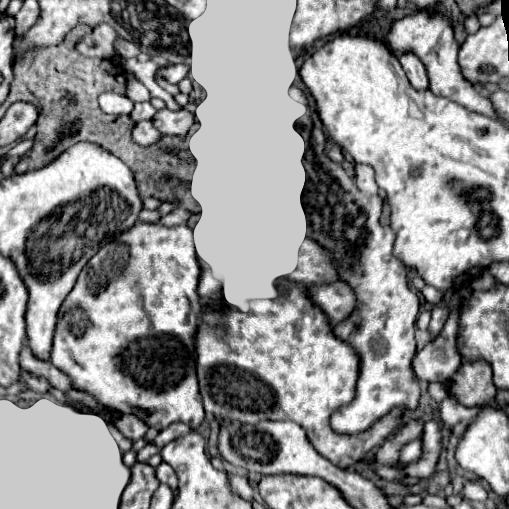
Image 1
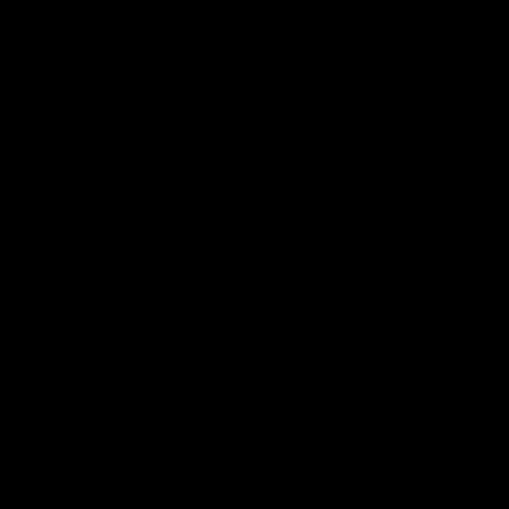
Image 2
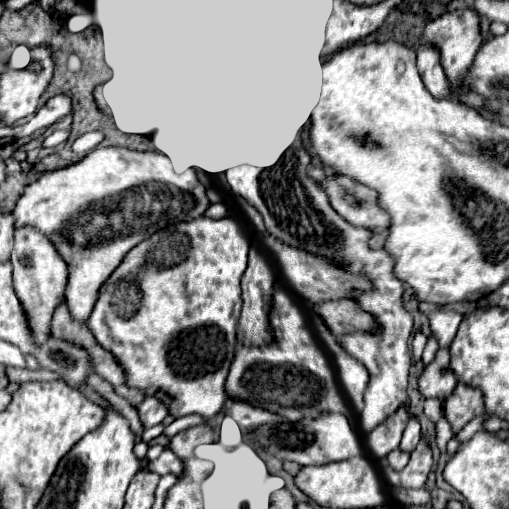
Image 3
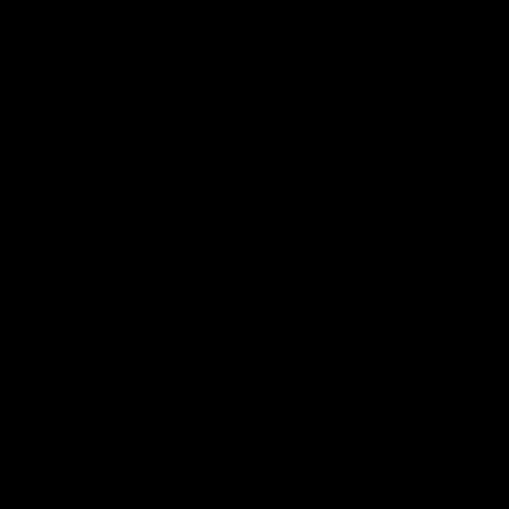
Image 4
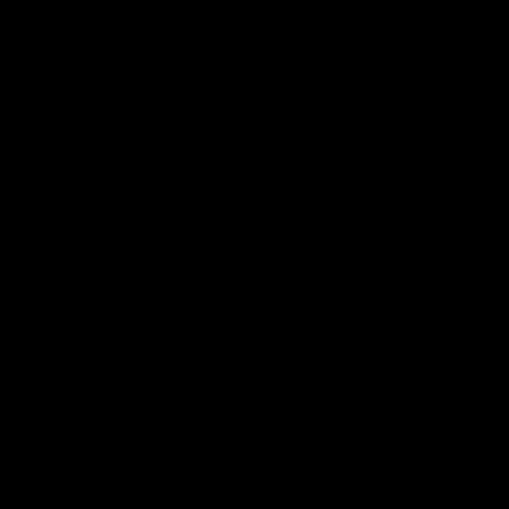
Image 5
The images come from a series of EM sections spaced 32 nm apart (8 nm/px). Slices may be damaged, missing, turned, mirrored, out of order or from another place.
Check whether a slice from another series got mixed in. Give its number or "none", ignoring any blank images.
none

